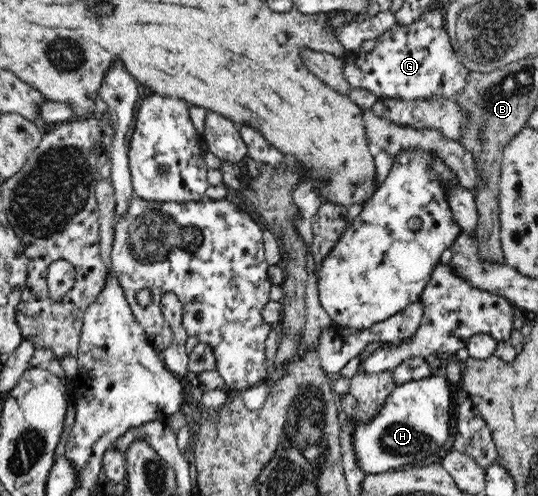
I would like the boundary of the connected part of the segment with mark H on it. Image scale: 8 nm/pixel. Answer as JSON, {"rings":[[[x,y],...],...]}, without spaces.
{"rings":[[[431,376],[396,385],[374,417],[370,417],[368,421],[354,423],[354,430],[351,433],[352,444],[357,465],[363,473],[395,472],[438,453],[451,433],[448,429],[453,421],[451,407],[454,392],[457,392],[457,388],[449,385],[444,377]]]}

